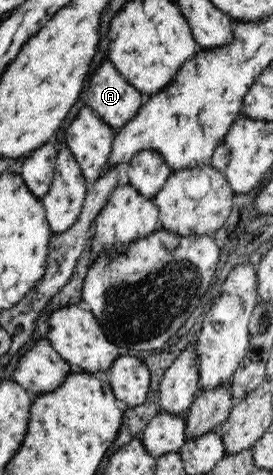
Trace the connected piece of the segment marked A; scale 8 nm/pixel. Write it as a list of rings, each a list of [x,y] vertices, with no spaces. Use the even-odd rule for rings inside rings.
[[[109,59],[91,73],[87,104],[112,128],[118,131],[138,113],[146,99],[116,70]]]

